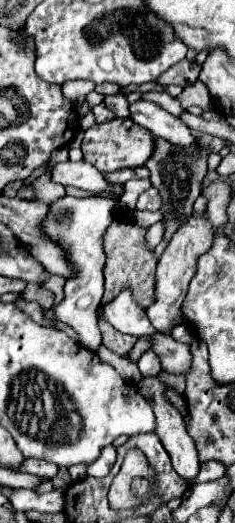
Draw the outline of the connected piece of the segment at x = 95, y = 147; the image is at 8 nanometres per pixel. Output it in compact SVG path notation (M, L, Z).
M115 118L115 120L105 122L105 124L95 124L85 132L83 140L85 142L83 142L81 150L85 154L85 162L93 164L101 172L113 172L113 170L119 170L119 168L143 166L153 152L151 132L147 132L145 128L139 128L133 120Z

